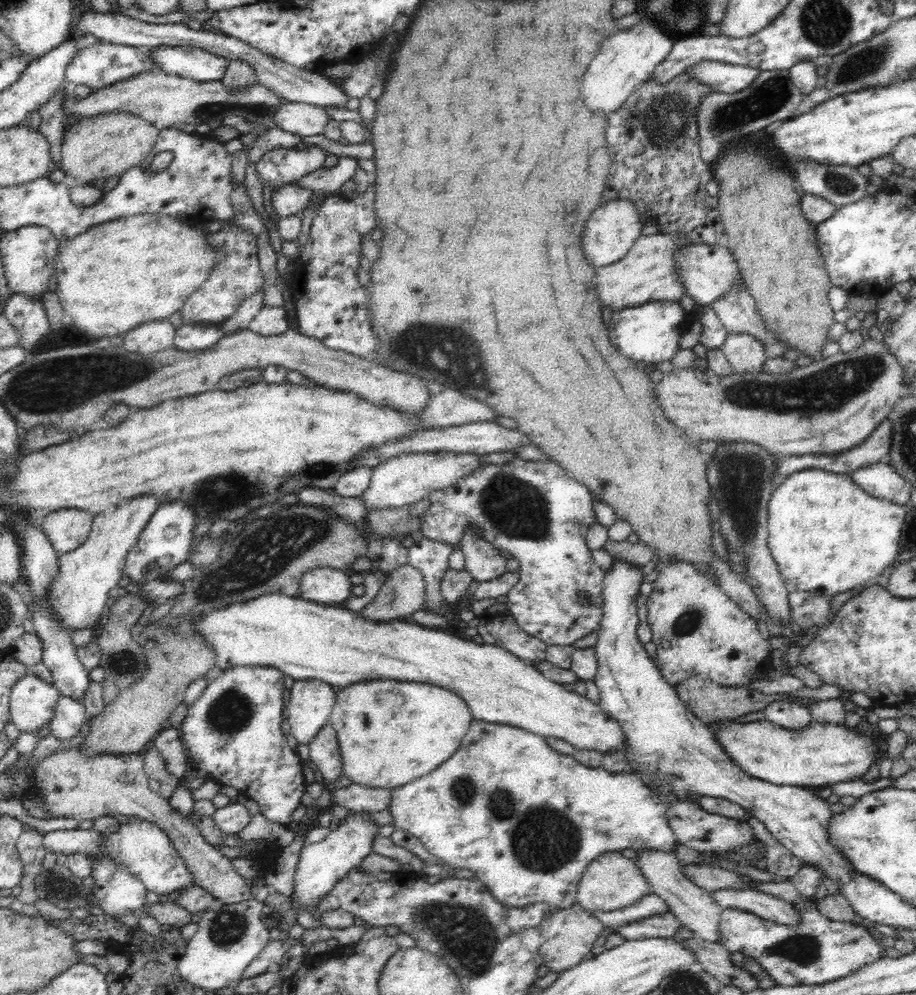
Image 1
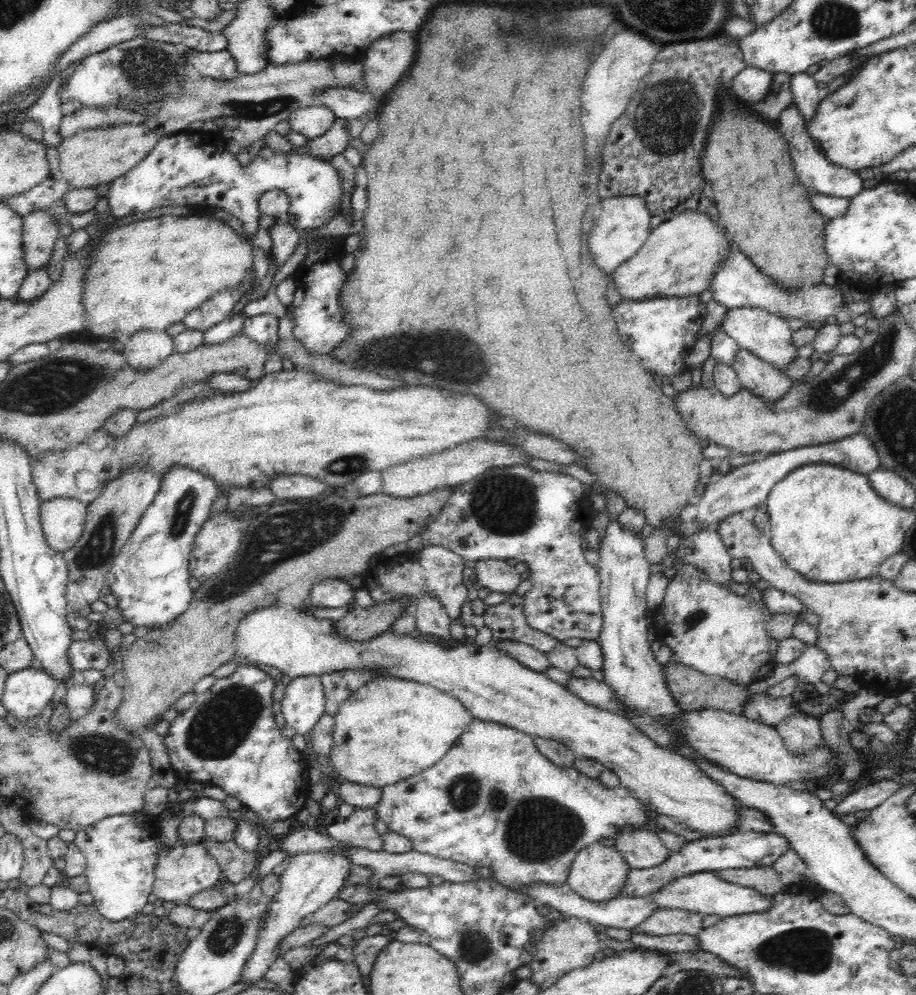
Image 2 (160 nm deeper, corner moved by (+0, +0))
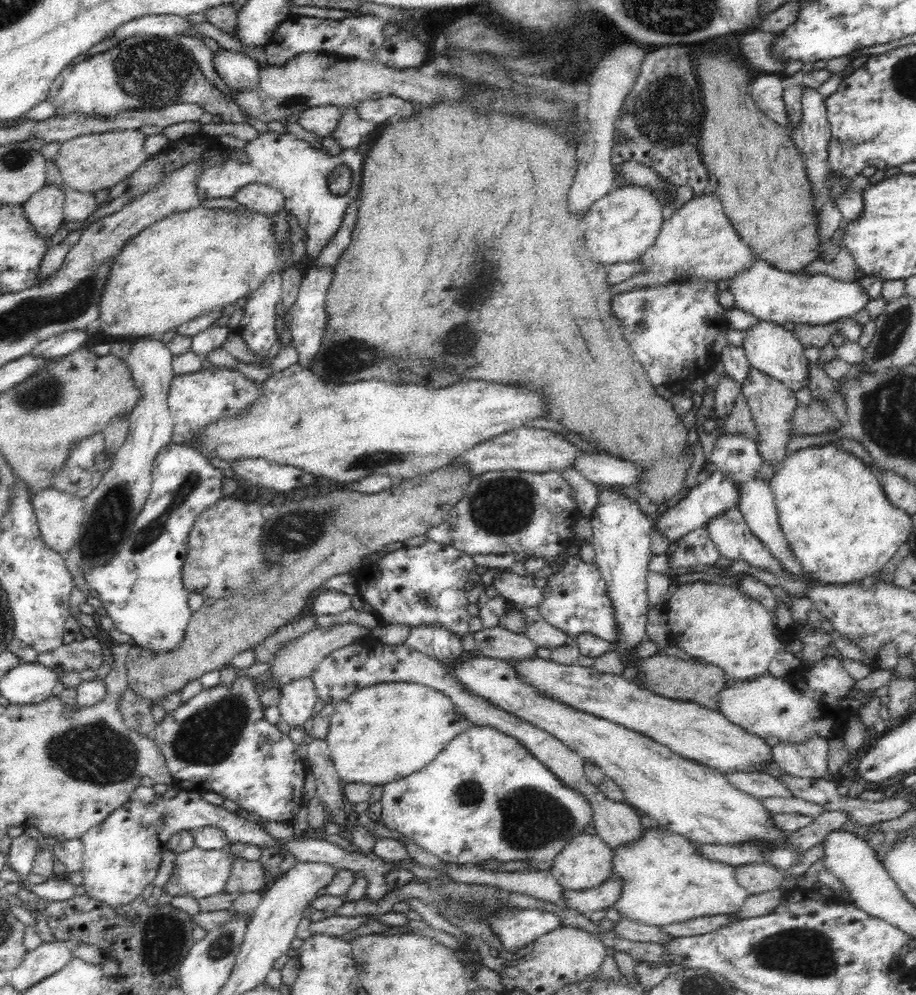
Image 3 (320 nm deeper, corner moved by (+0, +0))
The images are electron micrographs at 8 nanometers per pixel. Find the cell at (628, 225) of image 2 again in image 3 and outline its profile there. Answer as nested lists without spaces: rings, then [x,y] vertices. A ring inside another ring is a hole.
[[[634,185],[613,188],[585,214],[587,228],[584,241],[588,256],[604,266],[640,258],[656,243],[665,222],[662,210],[663,206],[648,189]]]

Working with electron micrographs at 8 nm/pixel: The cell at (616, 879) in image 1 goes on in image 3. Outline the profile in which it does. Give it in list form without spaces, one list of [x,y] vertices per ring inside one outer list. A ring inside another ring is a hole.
[[[582,832],[567,842],[566,846],[553,858],[548,873],[564,889],[586,890],[601,885],[605,880],[612,877],[612,857],[613,848],[597,834]]]

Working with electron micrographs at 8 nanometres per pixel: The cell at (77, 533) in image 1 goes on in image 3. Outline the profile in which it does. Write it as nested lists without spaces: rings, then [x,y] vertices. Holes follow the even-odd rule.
[[[51,488],[36,492],[32,503],[41,539],[53,551],[65,554],[81,535],[83,499]]]

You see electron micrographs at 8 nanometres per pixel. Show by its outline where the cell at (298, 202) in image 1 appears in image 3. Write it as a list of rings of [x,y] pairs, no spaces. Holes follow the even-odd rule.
[[[250,183],[240,187],[233,198],[238,204],[268,216],[287,210],[286,197],[278,189],[262,183]]]

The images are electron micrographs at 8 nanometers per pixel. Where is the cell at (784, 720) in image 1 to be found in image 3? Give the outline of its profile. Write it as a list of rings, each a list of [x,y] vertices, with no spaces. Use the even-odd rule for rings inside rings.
[[[810,736],[804,743],[772,747],[772,759],[790,776],[824,779],[829,776],[829,739]]]

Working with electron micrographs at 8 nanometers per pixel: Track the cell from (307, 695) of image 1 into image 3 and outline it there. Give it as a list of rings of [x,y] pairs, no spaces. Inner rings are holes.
[[[312,677],[290,682],[280,690],[281,700],[277,708],[280,710],[281,721],[292,729],[302,727],[309,718],[312,718],[314,705],[319,699]]]

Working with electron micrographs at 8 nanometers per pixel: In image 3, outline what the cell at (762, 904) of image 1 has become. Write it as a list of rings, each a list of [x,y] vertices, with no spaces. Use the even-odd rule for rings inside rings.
[[[646,830],[635,840],[613,848],[612,877],[621,880],[620,898],[611,906],[624,919],[662,927],[712,915],[738,912],[748,891],[734,876],[735,868],[700,853],[698,843],[670,830]]]

